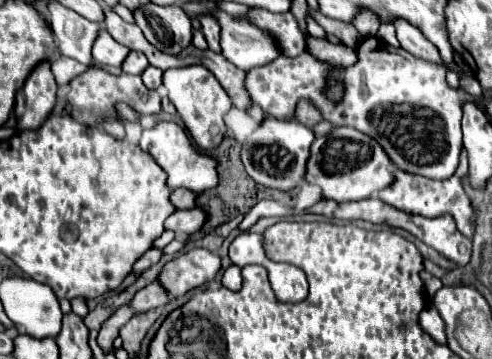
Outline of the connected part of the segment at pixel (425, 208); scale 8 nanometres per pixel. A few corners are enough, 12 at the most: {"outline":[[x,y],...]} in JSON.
{"outline":[[463,148],[448,180],[398,170],[378,196],[398,210],[438,218],[450,214],[472,238],[474,212],[462,178]]}

